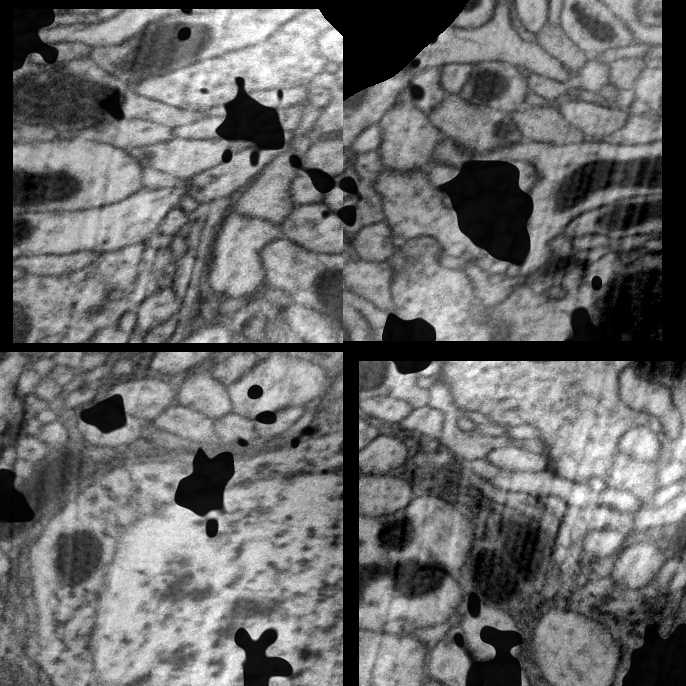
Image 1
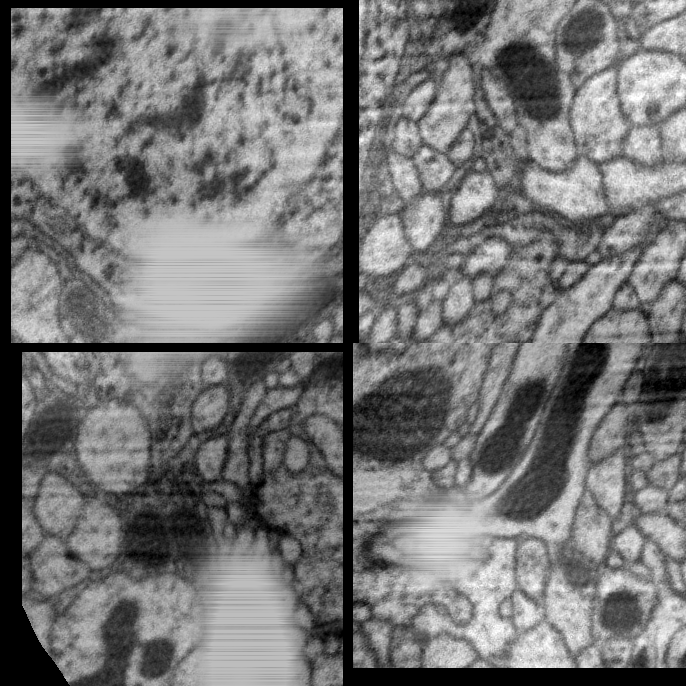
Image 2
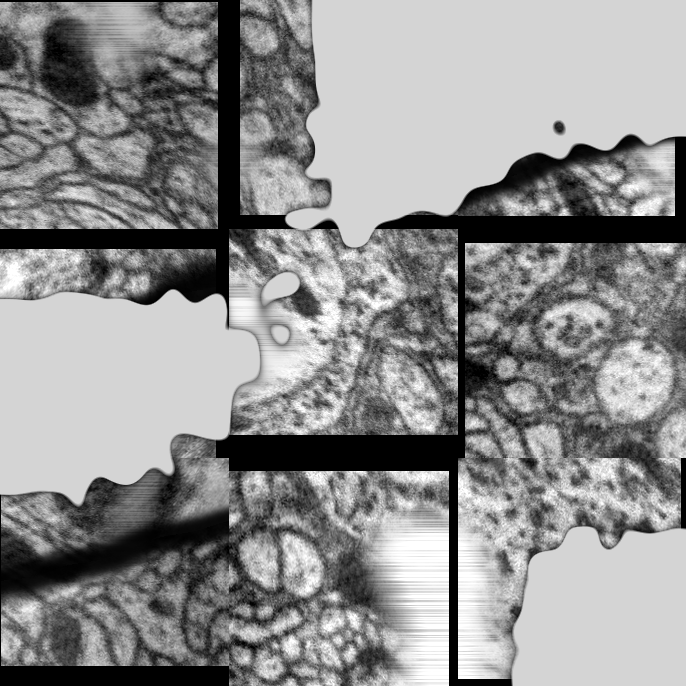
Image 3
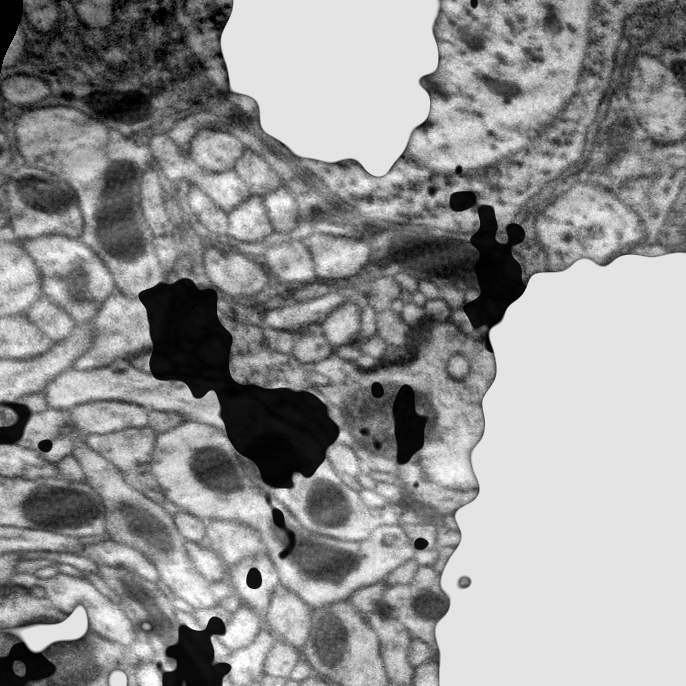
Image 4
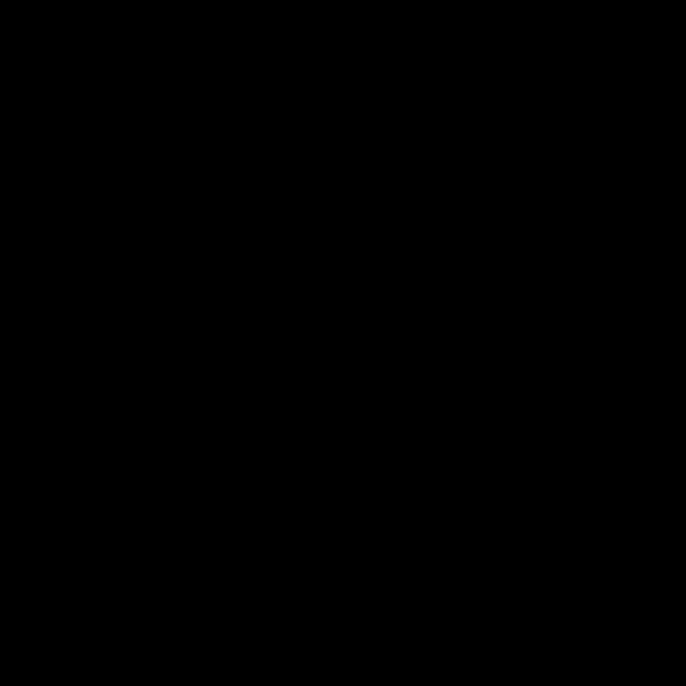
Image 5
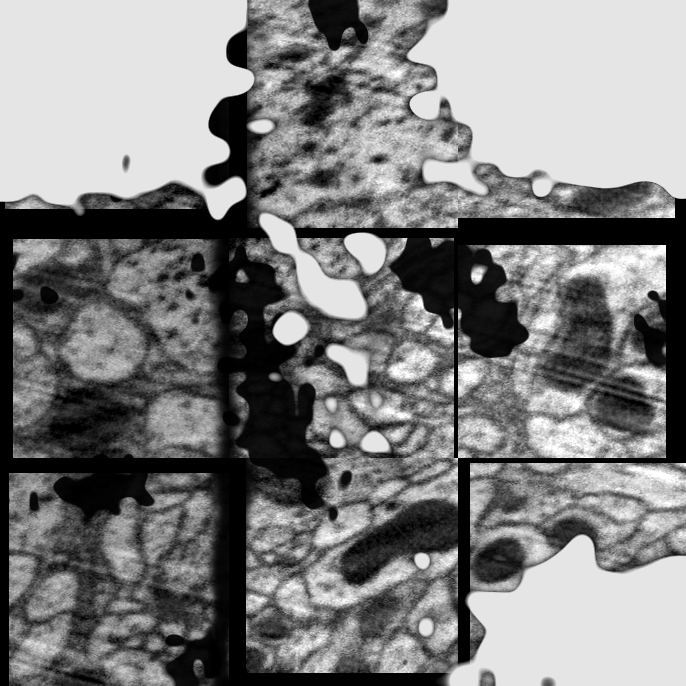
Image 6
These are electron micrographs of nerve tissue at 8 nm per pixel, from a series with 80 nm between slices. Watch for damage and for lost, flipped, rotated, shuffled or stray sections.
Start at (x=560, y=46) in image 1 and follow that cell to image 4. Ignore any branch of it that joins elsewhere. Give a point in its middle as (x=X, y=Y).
(x=245, y=666)

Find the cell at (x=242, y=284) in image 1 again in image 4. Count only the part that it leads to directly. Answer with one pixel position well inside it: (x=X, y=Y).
(x=123, y=326)

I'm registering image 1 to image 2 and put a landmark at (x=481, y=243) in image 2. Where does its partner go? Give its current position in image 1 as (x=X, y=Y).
(x=156, y=329)

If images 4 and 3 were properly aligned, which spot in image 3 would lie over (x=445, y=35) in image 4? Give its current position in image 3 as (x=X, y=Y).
(x=611, y=539)

